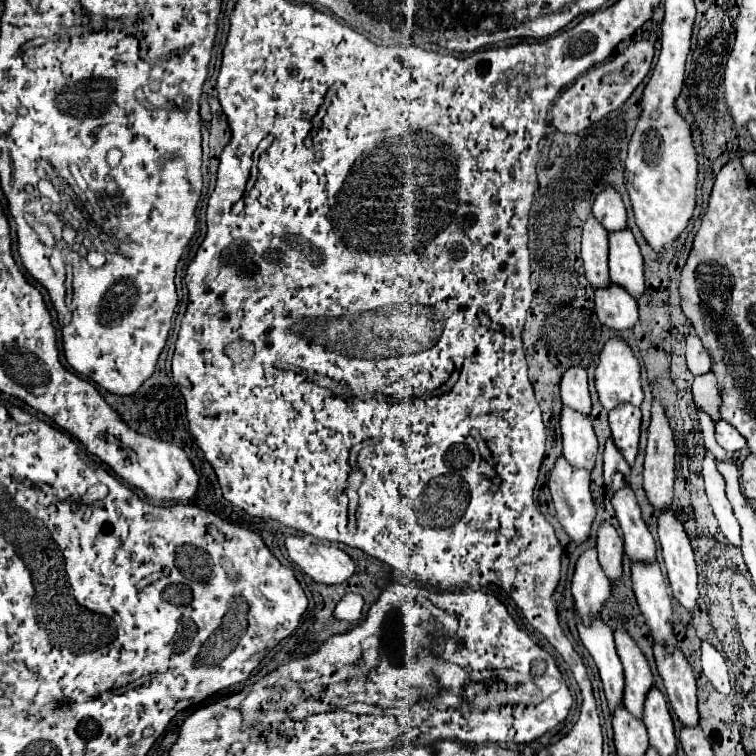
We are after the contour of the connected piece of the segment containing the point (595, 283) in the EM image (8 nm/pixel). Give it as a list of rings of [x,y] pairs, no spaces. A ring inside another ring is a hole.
[[[592,215],[582,229],[582,261],[588,283],[594,289],[608,287],[608,231]]]

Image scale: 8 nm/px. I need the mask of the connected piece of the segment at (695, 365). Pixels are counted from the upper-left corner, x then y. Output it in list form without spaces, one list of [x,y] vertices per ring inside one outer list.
[[[692,331],[688,335],[688,341],[686,341],[686,361],[688,361],[688,369],[692,371],[692,375],[704,375],[710,371],[710,355],[708,351],[702,347],[698,335]]]

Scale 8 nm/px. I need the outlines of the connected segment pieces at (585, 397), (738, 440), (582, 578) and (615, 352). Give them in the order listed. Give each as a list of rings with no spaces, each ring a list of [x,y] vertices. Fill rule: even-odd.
[[[574,365],[566,369],[560,381],[560,395],[562,395],[564,405],[574,407],[576,411],[582,411],[586,415],[590,413],[592,403],[590,403],[590,393],[588,393],[588,377],[582,365]]]
[[[720,421],[716,425],[716,441],[722,449],[726,449],[728,453],[734,453],[734,451],[740,451],[744,445],[746,445],[746,439],[726,421]]]
[[[586,549],[578,557],[572,577],[572,595],[586,625],[592,621],[592,615],[602,611],[602,605],[610,597],[610,581],[600,567],[596,549]]]
[[[608,339],[596,365],[596,391],[606,411],[614,409],[620,401],[636,407],[642,403],[640,365],[630,345],[624,339]]]

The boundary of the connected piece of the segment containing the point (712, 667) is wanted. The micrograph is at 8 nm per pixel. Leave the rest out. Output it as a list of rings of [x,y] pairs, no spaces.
[[[702,641],[700,645],[700,651],[702,651],[702,673],[710,679],[710,683],[722,693],[722,695],[728,695],[732,691],[730,687],[730,679],[728,679],[728,669],[726,669],[726,663],[722,659],[722,655],[714,649],[714,645],[710,645],[708,641]]]

